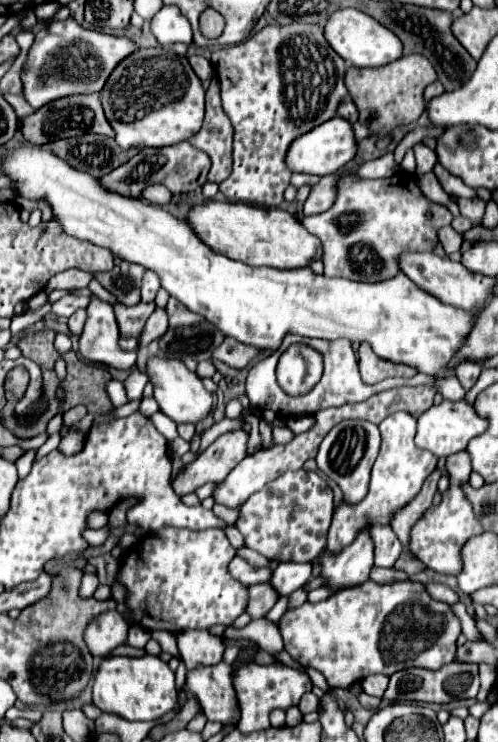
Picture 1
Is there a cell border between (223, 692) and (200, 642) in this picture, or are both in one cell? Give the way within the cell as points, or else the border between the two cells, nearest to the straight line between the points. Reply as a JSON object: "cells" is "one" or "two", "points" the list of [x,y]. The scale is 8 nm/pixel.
{"cells":"two","points":[[188,672],[194,671],[199,667],[217,665],[217,663],[221,663],[221,661],[223,660]]}

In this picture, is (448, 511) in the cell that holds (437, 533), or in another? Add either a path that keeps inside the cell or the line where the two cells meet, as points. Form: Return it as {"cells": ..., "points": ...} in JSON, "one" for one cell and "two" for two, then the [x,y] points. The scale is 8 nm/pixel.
{"cells":"one","points":[[438,521]]}

